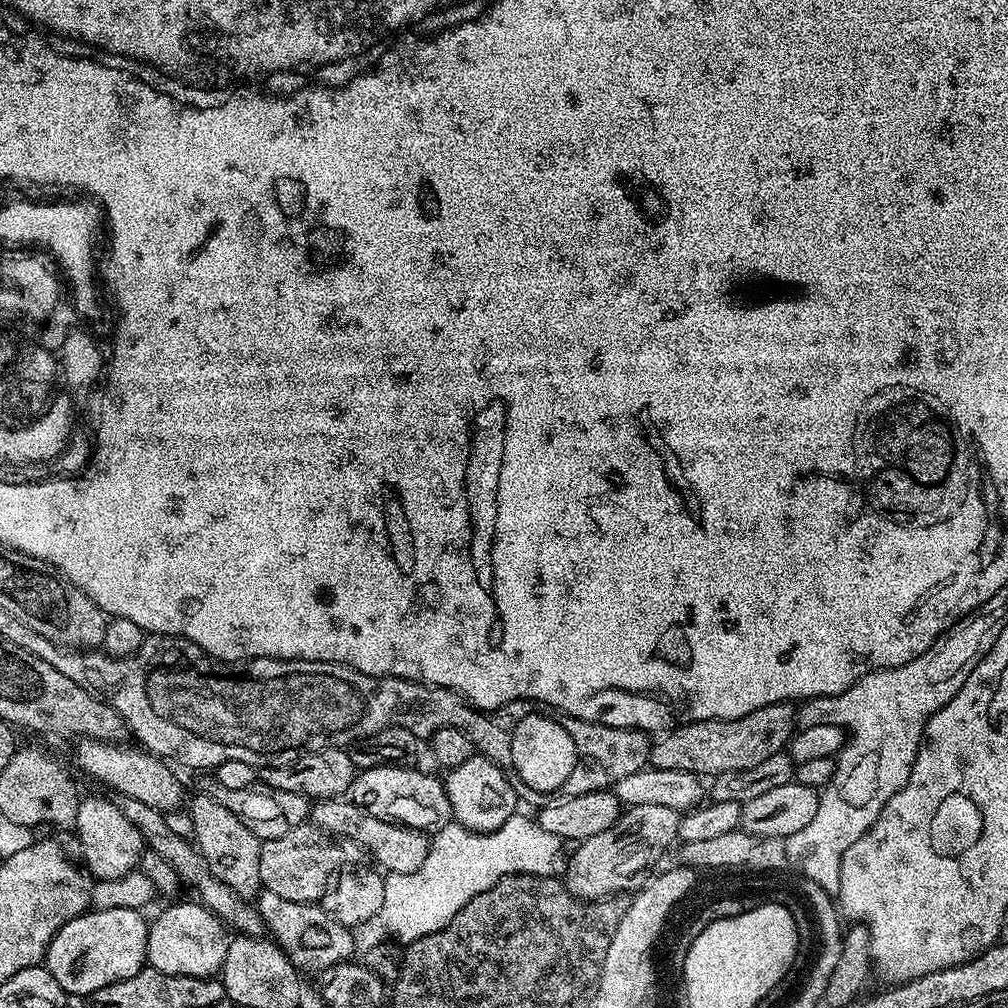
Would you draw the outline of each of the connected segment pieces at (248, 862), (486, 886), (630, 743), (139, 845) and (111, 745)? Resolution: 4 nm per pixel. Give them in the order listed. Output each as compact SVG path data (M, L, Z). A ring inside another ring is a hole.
M196 796L187 805L186 811L192 816L194 822L195 845L200 849L202 858L206 858L206 866L218 878L218 882L226 882L234 894L238 894L243 900L252 902L260 895L262 885L258 874L258 862L260 861L260 845L262 841L255 836L226 806L211 796Z
M517 814L506 818L502 826L493 832L470 832L463 828L461 824L450 823L442 826L431 837L426 862L418 866L410 874L398 874L393 872L384 876L386 886L386 898L382 901L382 910L379 919L384 920L388 927L388 932L393 941L407 946L414 943L418 938L426 934L434 934L442 930L478 894L490 890L504 876L555 876L559 877L566 867L566 848L565 841L559 836L550 834L550 830L542 830L539 819L523 814Z
M568 716L563 725L568 731L568 740L572 742L576 760L570 768L572 784L566 784L562 790L564 796L603 792L622 782L622 778L628 777L629 774L641 772L643 768L649 767L653 746L649 733L641 732L638 728L602 726L573 716Z
M85 795L81 799L75 832L80 839L80 848L84 851L83 863L96 880L122 878L139 865L146 849L140 831L130 822L130 818L126 818L126 814L122 814L122 810L118 810L115 799L109 797L107 800L104 796Z
M80 738L75 744L77 766L85 768L90 775L97 776L102 783L109 784L112 790L130 798L138 798L138 802L154 806L154 810L165 814L177 811L185 803L184 788L180 785L179 778L168 769L171 767L161 757L153 756L139 746L127 748L127 743L124 742Z

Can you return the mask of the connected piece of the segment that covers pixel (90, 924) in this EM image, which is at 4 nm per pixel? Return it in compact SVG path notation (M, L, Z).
M135 908L130 910L89 910L84 915L66 922L48 947L46 967L54 978L58 978L58 986L68 993L69 997L86 998L94 990L102 990L102 986L110 986L114 982L122 982L126 978L134 978L146 966L146 942L148 941L147 919L143 920L141 913Z

